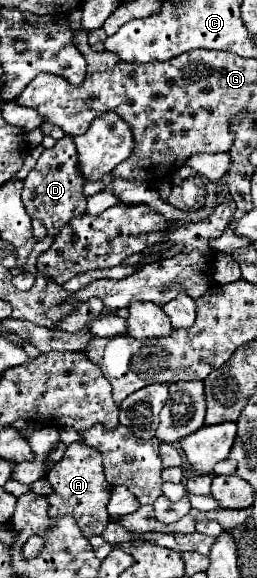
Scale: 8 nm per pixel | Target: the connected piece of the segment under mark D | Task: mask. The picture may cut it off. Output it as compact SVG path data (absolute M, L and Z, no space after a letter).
M64 136L56 142L54 148L44 150L36 166L30 170L30 174L24 180L22 188L22 202L30 218L38 218L50 236L58 236L60 228L70 222L72 218L80 217L86 212L86 196L82 194L84 180L78 172L78 154L76 146L70 136Z

